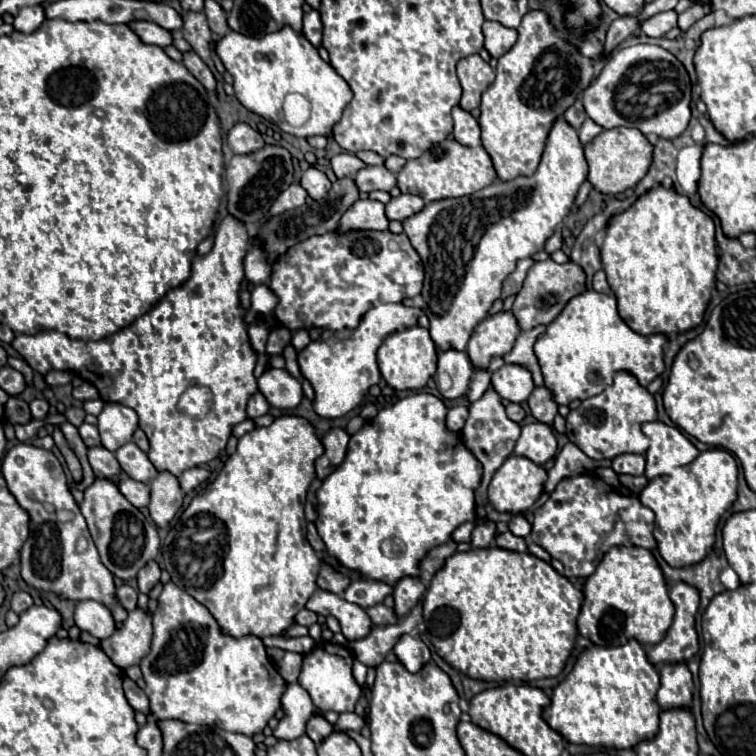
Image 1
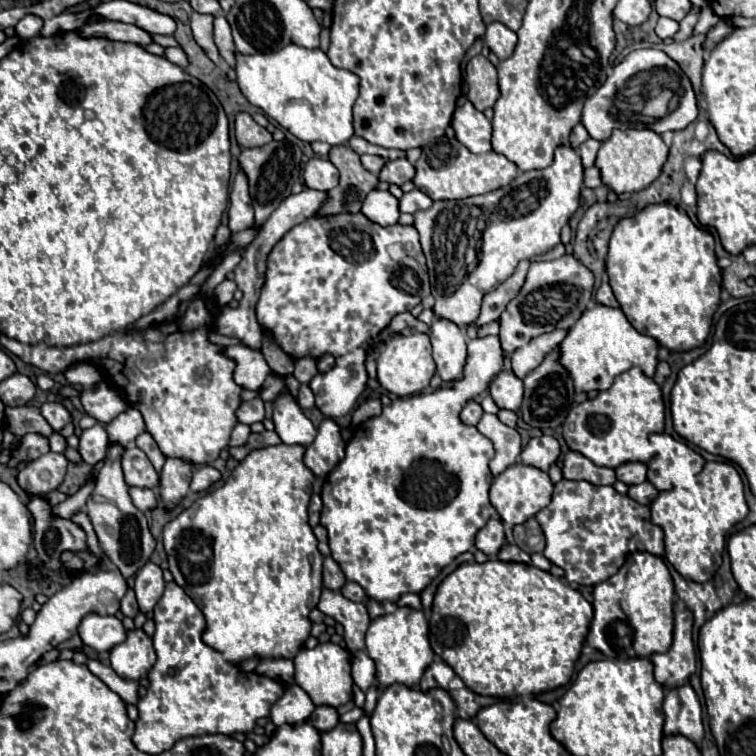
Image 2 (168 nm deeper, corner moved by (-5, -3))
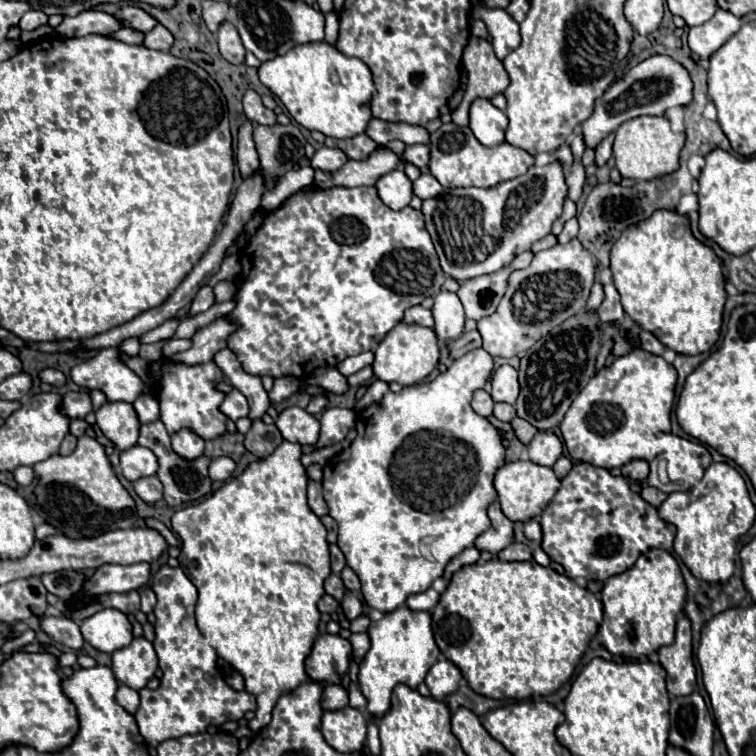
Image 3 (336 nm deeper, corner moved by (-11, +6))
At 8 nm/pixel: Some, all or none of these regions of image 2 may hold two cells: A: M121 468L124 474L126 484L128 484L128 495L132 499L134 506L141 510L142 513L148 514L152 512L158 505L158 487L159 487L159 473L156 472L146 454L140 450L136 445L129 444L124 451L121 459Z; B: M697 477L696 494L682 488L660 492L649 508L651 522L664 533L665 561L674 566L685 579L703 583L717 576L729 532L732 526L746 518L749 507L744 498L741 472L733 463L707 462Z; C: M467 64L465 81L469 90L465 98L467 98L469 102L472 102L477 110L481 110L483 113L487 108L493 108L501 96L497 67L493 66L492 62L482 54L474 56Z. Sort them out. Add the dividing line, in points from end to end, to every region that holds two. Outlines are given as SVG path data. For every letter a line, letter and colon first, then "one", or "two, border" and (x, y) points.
A: two, border (129, 487), (141, 486), (156, 490)
B: one
C: one

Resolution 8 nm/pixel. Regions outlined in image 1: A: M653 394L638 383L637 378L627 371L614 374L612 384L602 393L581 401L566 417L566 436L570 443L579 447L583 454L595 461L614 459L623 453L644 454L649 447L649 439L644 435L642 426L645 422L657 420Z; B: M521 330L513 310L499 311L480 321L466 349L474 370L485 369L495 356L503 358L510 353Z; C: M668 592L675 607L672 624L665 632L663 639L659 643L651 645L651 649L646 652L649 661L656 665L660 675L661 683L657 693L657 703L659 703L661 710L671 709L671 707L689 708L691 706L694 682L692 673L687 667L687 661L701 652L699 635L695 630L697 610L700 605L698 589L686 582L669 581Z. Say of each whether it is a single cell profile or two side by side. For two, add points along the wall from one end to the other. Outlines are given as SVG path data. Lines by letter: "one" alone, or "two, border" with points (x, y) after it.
A: one
B: one
C: two, border (686, 662), (683, 660), (663, 662), (656, 666)

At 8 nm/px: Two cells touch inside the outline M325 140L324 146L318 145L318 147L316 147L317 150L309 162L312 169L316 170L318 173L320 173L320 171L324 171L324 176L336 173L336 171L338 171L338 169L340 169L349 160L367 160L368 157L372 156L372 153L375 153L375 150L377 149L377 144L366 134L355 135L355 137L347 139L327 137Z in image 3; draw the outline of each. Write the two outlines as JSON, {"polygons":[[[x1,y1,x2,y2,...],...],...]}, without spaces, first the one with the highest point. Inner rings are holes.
{"polygons":[[[366,134,355,135,347,139,327,137,325,140,325,147,340,149,346,154,348,160,352,161,367,160,377,149,377,144]],[[318,145,316,149,314,156,309,163,312,169,316,170,318,173,324,171,324,176,336,173,338,169,349,161,346,154,338,148]]]}

